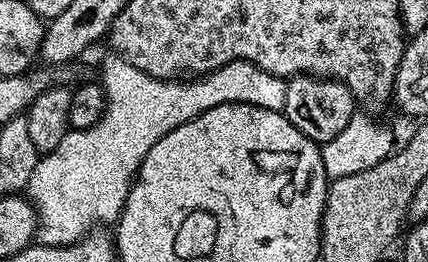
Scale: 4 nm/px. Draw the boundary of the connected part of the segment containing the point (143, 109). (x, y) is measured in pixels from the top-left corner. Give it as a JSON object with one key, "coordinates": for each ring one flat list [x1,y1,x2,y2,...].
{"coordinates":[[112,57,106,60,105,71,99,79,106,100,100,120,85,130,70,129,63,140,59,140,57,147,38,161,29,181,27,197,37,211,37,238,40,245,70,246,73,242,80,242,98,224,116,223,147,152,151,152,151,148,155,148,155,144,163,140,167,132,198,118,203,112,219,104,232,102,262,106,268,110,285,109,286,79,276,78,274,74,268,74,263,68,250,62,232,62,204,75,200,80,170,80,143,72,131,65,126,58]]}

